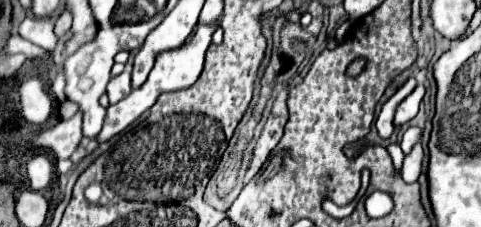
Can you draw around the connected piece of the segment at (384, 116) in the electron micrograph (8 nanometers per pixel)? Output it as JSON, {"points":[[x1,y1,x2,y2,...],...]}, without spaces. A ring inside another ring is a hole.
{"points":[[408,78,404,82,402,88,398,88,398,92,382,106,380,114,375,119,375,125,378,131,378,134,383,139,388,139,392,134,394,134,394,114,396,114,396,108,398,104,416,88,416,80,414,78]]}

